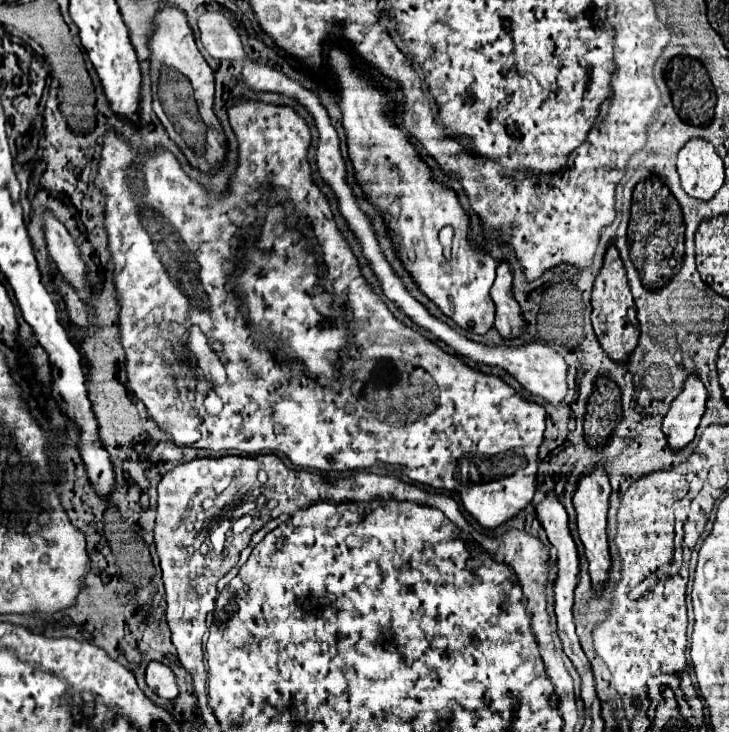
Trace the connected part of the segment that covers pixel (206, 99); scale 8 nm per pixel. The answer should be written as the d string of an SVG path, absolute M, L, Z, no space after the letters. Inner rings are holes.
M165 6L161 8L161 12L157 14L155 18L155 34L151 36L151 56L153 56L153 70L155 70L155 76L159 76L159 68L161 66L169 66L173 70L177 70L179 74L183 74L193 90L195 90L195 100L199 104L199 112L203 116L203 120L207 120L209 128L211 130L221 130L219 126L219 120L213 112L213 72L209 68L209 64L205 62L205 58L201 56L201 52L197 50L197 44L195 44L195 36L193 36L193 30L189 28L187 24L187 18L185 14L179 10L179 8L171 8L171 6Z

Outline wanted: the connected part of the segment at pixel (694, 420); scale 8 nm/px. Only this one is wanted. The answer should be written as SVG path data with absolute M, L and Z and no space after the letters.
M689 376L681 394L671 404L667 416L663 418L663 434L673 452L685 448L699 428L699 422L705 414L707 390L697 376Z

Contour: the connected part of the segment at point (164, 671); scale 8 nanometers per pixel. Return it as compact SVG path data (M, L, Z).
M151 662L147 666L145 682L163 700L175 700L177 694L179 694L177 682L175 682L175 676L173 676L171 668L165 666L165 664L161 664L161 662Z

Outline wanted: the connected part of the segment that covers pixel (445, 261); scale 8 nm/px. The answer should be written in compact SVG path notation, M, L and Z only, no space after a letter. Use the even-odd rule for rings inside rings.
M341 48L331 50L329 66L335 72L339 86L341 86L339 106L343 112L343 128L347 132L347 146L349 146L349 158L351 158L353 170L355 170L355 180L357 180L357 184L361 184L367 200L381 212L383 222L387 226L387 232L391 236L391 242L395 246L395 256L401 260L403 268L413 276L419 290L431 302L435 302L445 316L449 316L463 330L469 330L473 334L485 334L489 328L493 328L493 320L495 320L495 304L489 296L489 288L493 286L493 280L495 280L497 262L489 254L479 252L469 244L469 240L467 240L469 218L463 212L463 208L459 206L457 194L449 188L443 188L443 184L431 180L429 166L417 156L413 144L405 138L401 128L395 126L393 120L385 114L387 94L381 88L375 88L369 80L365 80L357 72L349 52L345 52ZM443 226L453 228L453 244L451 244L449 256L445 254L445 250L439 242L439 230Z

